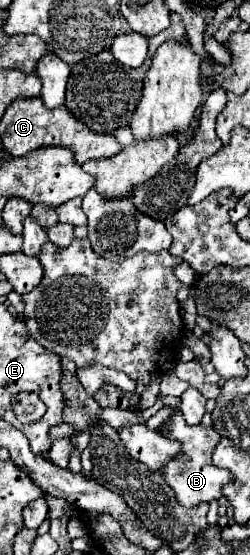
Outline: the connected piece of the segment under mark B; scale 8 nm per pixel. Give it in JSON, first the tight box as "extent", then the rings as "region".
{"extent":[162,412,234,508],"region":[[[174,412],[174,416],[170,418],[168,424],[170,424],[170,428],[164,436],[170,440],[178,440],[182,444],[182,448],[176,458],[172,458],[170,462],[166,462],[162,466],[162,476],[174,490],[178,502],[184,508],[192,508],[192,506],[198,506],[200,502],[208,504],[210,500],[218,500],[222,496],[222,486],[226,486],[230,480],[234,480],[234,476],[230,476],[230,472],[212,464],[212,452],[218,444],[218,434],[214,434],[212,426],[210,428],[206,428],[202,424],[188,426],[182,420],[180,412]]]}

